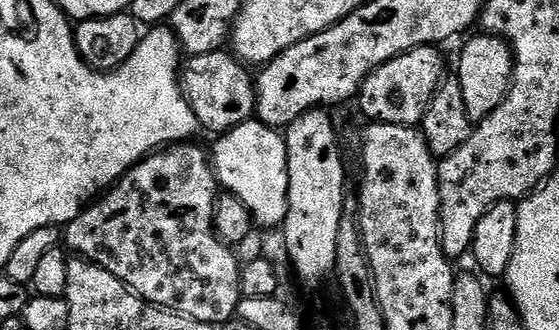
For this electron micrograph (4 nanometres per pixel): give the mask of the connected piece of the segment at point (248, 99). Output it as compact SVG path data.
M223 49L189 57L182 66L182 88L198 124L213 135L225 135L241 127L256 112L256 82L250 70L232 53Z

